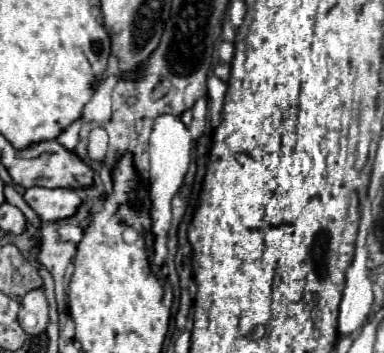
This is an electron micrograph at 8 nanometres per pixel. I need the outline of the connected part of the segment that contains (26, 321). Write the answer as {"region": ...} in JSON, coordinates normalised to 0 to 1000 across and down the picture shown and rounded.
{"region":[[[112,819],[76,824],[49,864],[49,921],[70,949],[102,949],[122,932],[122,853]]]}

